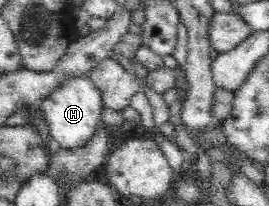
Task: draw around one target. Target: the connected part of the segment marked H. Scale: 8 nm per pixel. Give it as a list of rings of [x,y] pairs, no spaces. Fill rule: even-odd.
[[[89,76],[66,78],[56,90],[53,90],[41,104],[45,113],[45,121],[49,126],[49,135],[55,147],[72,150],[84,148],[96,132],[101,122],[100,112],[104,108],[101,102],[101,93],[97,86],[90,81]]]

